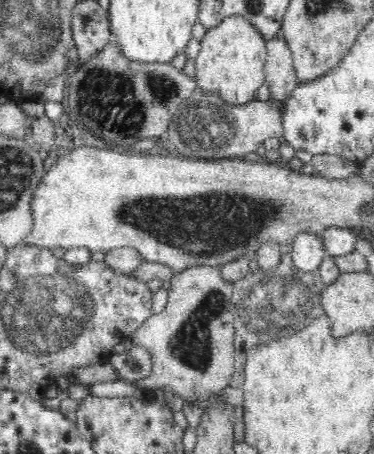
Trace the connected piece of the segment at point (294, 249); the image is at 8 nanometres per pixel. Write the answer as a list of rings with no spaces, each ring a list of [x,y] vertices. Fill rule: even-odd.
[[[310,231],[295,234],[290,246],[286,248],[286,253],[296,267],[304,271],[317,270],[328,255],[323,238]]]

